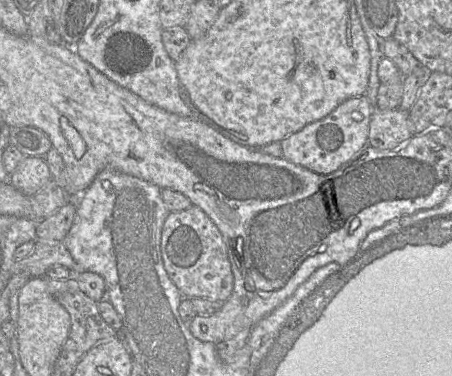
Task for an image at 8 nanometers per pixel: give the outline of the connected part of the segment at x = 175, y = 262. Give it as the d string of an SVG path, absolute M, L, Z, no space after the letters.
M198 206L170 212L161 234L161 255L164 268L185 298L202 298L225 302L233 290L233 273L227 246L220 231Z

